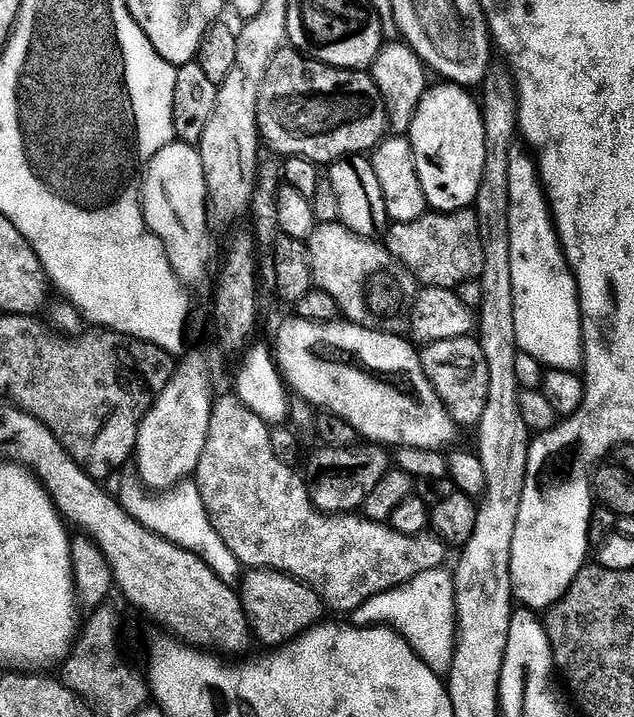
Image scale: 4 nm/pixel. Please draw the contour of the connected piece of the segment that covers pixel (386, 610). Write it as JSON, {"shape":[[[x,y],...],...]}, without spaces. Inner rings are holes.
{"shape":[[[435,568],[418,574],[410,582],[367,600],[361,608],[351,613],[350,620],[356,626],[391,626],[437,674],[447,673],[457,630],[453,573]]]}

